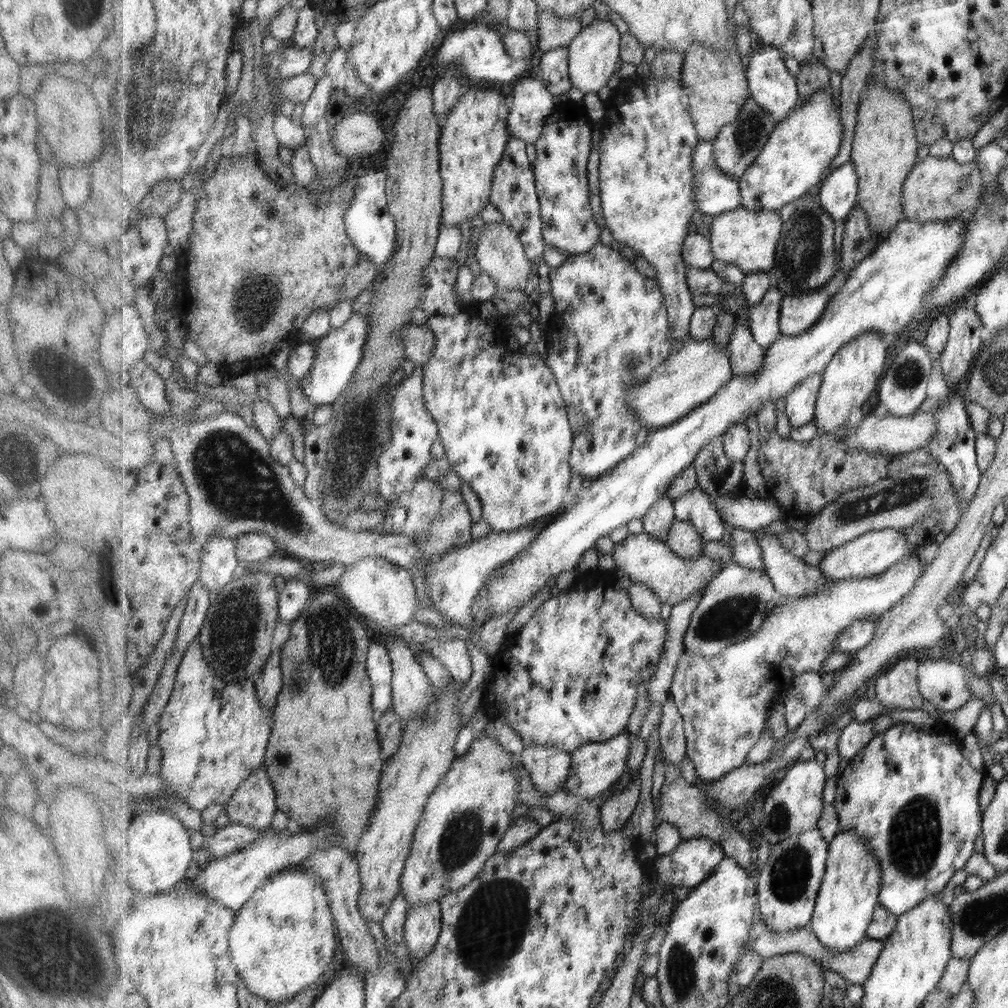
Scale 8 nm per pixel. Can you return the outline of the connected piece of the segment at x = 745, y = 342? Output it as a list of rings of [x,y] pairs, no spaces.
[[[735,316],[733,334],[729,341],[729,354],[731,355],[731,367],[737,376],[751,378],[759,372],[759,368],[765,362],[767,349],[755,341],[755,335],[749,324],[740,316]]]

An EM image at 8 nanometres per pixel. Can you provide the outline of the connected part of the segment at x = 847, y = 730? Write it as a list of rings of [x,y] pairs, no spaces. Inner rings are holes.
[[[853,718],[840,732],[837,742],[838,754],[851,760],[875,737],[875,721],[859,722]]]

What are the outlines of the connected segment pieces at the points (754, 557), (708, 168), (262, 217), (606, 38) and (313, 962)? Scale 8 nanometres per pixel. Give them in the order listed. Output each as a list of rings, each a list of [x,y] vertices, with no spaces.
[[[730,527],[730,535],[733,539],[731,547],[734,553],[732,561],[751,569],[757,567],[765,569],[766,565],[765,562],[763,562],[763,550],[760,542],[757,540],[757,536],[755,536],[756,532],[746,530],[745,528]]]
[[[702,140],[694,152],[696,201],[701,214],[719,216],[737,210],[743,204],[739,179],[719,167],[715,159],[714,141]]]
[[[247,152],[247,154],[241,156],[235,153],[221,156],[215,171],[201,188],[201,197],[198,199],[197,212],[195,212],[193,218],[193,232],[189,235],[188,264],[183,264],[183,280],[185,280],[185,286],[189,290],[190,302],[186,316],[188,320],[186,337],[207,350],[209,352],[208,358],[212,362],[218,365],[221,360],[225,364],[229,364],[231,368],[233,365],[251,358],[251,356],[269,354],[270,350],[273,350],[279,342],[287,341],[292,343],[294,337],[301,332],[307,318],[315,310],[333,310],[341,301],[347,299],[355,302],[355,299],[375,281],[375,278],[381,272],[381,267],[373,262],[367,254],[359,251],[355,243],[349,238],[349,235],[347,235],[345,214],[347,214],[349,206],[355,199],[355,192],[355,177],[353,178],[353,176],[347,176],[345,182],[341,183],[339,187],[335,187],[332,192],[320,192],[317,190],[311,192],[307,187],[299,186],[295,180],[287,183],[287,185],[279,185],[263,169],[256,152]]]
[[[616,17],[597,19],[593,24],[583,27],[583,31],[567,47],[571,83],[584,96],[587,96],[589,93],[597,93],[601,88],[605,88],[607,82],[611,80],[611,76],[615,74],[619,62],[622,62],[621,38],[625,36],[622,29],[624,29],[624,26]]]
[[[295,867],[274,876],[266,886],[255,892],[254,898],[241,911],[236,912],[236,922],[231,928],[230,948],[240,978],[255,995],[267,999],[272,1007],[318,984],[325,977],[327,969],[331,968],[337,946],[341,946],[333,916],[329,895],[317,874]]]

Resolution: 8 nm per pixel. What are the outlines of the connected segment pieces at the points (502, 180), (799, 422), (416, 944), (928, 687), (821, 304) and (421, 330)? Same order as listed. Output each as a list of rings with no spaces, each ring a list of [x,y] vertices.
[[[511,137],[503,160],[495,171],[494,185],[490,197],[491,204],[495,205],[502,213],[503,220],[507,221],[522,239],[526,247],[527,256],[533,263],[543,267],[543,252],[545,252],[546,239],[543,238],[542,206],[538,199],[538,185],[533,164],[527,156],[527,141]]]
[[[823,373],[807,377],[807,380],[795,386],[784,398],[785,413],[792,427],[803,430],[816,418],[816,403],[821,391]]]
[[[440,902],[410,906],[404,926],[404,941],[417,960],[423,959],[438,945],[442,934],[442,907]]]
[[[940,658],[920,661],[918,684],[921,694],[943,711],[957,710],[975,697],[967,686],[965,668]]]
[[[839,270],[823,289],[788,294],[781,304],[779,323],[782,334],[794,337],[815,326],[825,314],[831,298],[847,284],[849,277],[850,273]]]
[[[426,324],[405,325],[403,327],[403,344],[405,344],[409,360],[415,365],[425,366],[437,345],[437,334]]]

